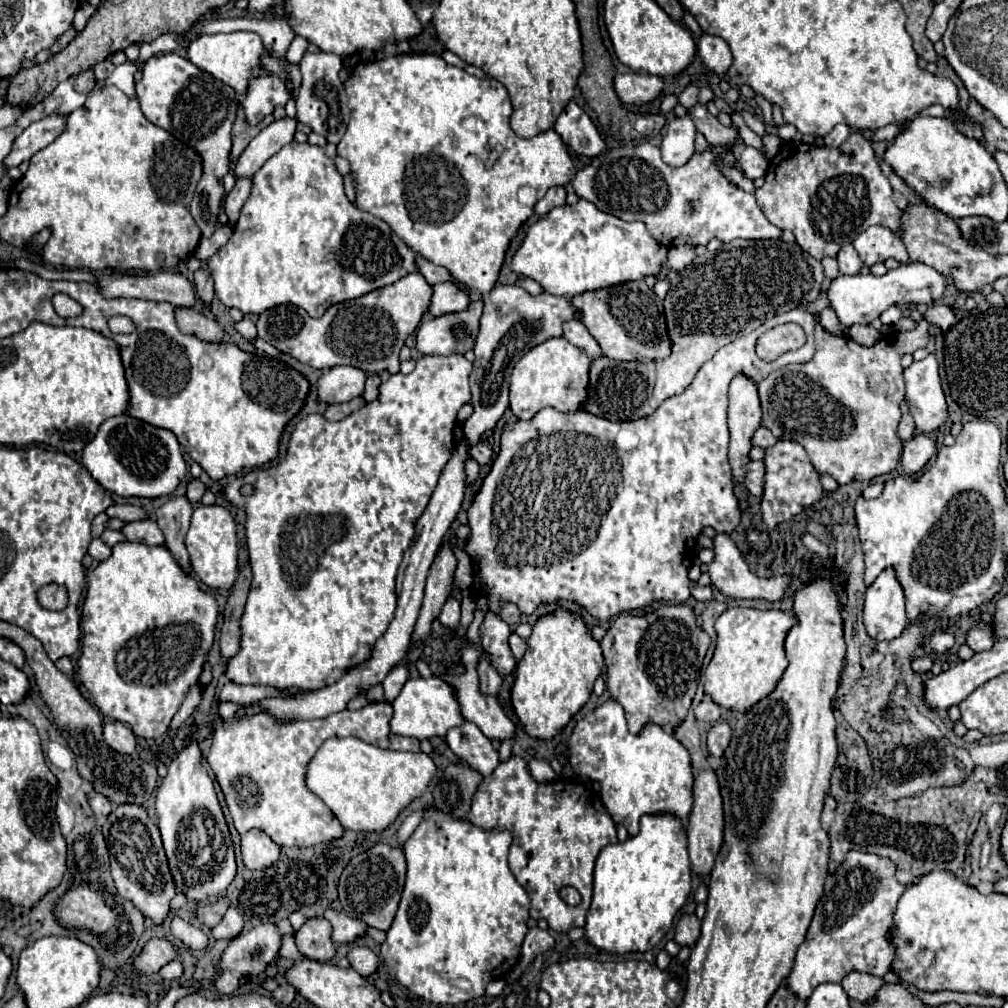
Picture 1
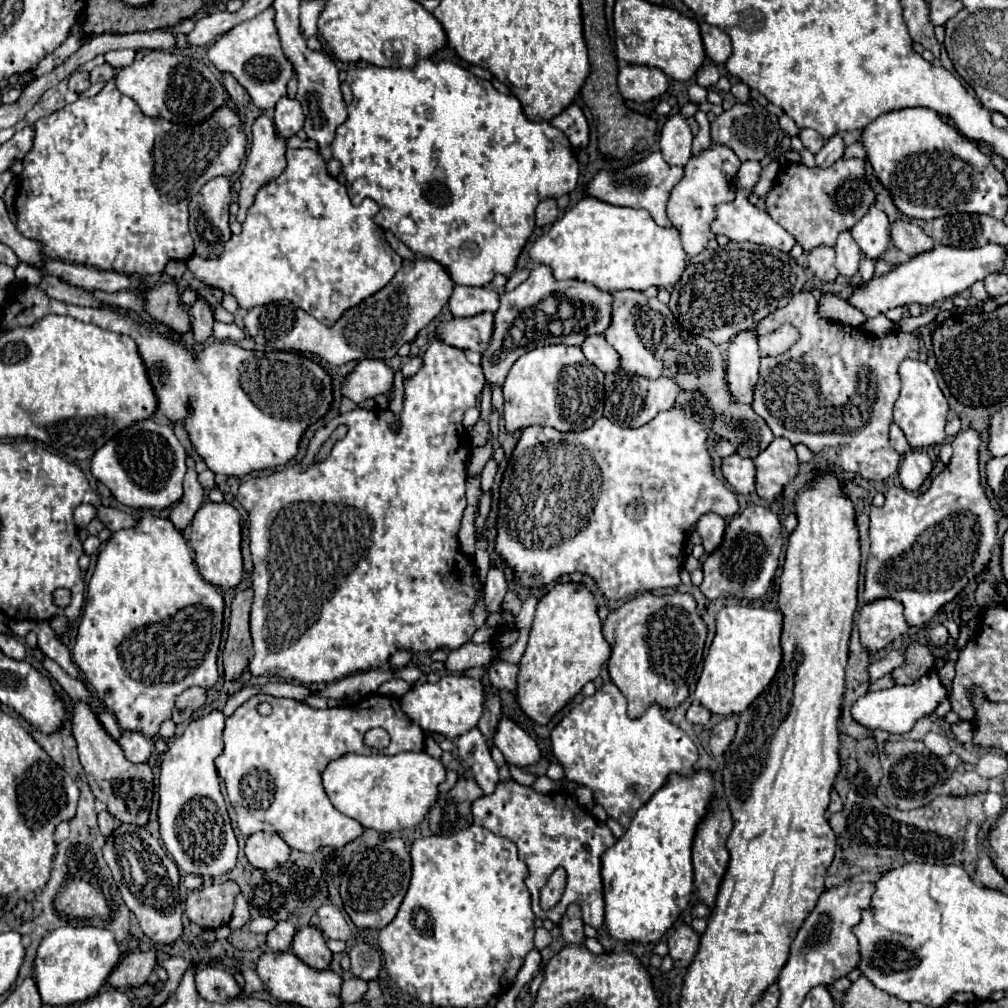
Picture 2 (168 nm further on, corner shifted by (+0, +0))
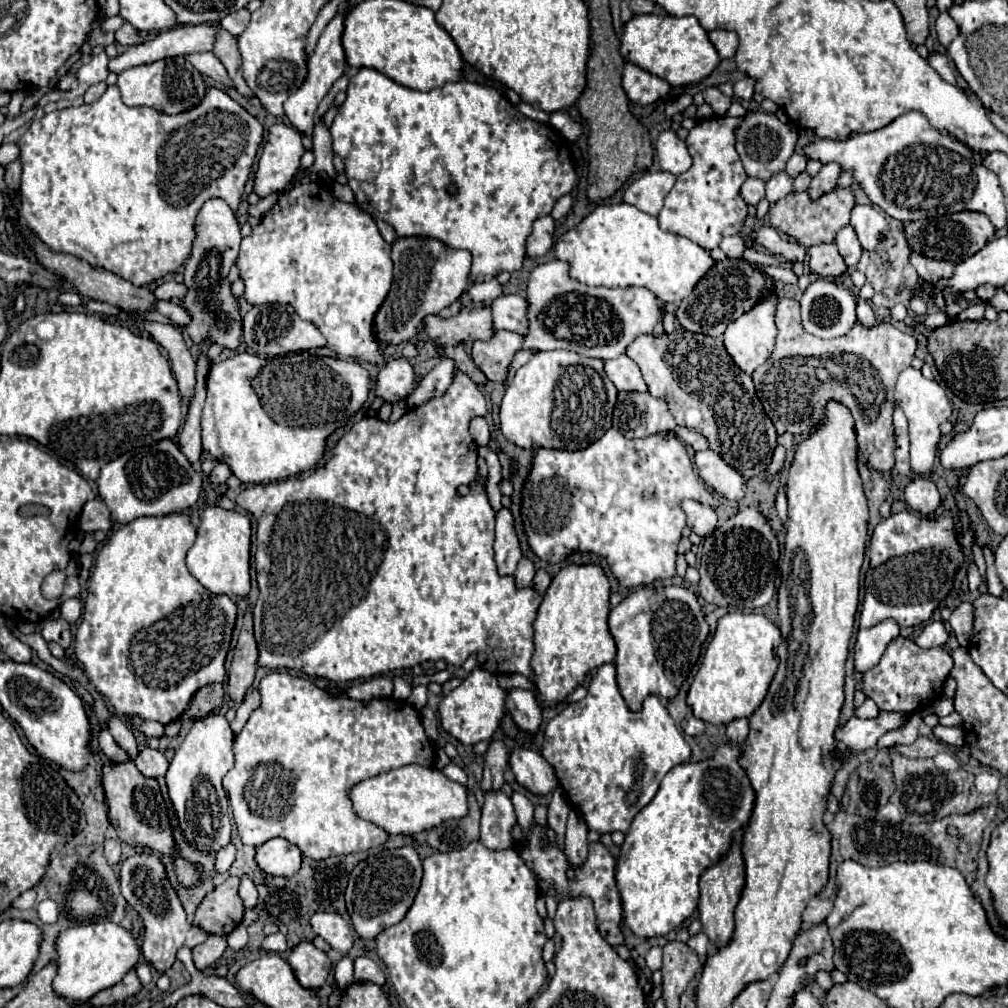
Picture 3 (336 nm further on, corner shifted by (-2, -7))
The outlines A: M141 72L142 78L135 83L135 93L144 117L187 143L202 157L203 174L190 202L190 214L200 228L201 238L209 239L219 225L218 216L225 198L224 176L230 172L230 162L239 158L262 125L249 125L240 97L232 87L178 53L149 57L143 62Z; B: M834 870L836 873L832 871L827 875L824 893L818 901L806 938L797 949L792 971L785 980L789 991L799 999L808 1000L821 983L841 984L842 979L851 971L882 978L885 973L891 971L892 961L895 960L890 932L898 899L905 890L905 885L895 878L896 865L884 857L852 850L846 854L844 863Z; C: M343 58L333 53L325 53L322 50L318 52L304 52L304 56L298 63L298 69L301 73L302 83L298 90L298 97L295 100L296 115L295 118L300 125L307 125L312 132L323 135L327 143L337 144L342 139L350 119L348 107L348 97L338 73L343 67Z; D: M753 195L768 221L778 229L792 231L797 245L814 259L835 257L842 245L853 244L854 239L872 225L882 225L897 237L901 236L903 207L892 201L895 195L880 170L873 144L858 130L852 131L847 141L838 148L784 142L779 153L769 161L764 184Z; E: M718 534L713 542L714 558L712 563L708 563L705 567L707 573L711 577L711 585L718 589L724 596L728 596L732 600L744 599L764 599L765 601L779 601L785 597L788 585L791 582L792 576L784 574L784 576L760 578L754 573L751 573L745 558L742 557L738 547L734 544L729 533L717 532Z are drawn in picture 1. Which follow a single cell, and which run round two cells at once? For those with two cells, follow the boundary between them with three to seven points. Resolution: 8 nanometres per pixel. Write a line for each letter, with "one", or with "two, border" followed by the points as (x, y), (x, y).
A: two, border (239, 102), (230, 130), (231, 160)
B: one
C: one
D: one
E: one

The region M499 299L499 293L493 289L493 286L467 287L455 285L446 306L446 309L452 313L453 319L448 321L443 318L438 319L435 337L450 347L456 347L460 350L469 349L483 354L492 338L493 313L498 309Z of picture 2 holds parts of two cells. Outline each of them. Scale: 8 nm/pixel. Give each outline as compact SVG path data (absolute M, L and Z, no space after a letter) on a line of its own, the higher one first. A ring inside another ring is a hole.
M455 285L446 309L453 317L474 317L482 312L495 313L499 306L499 293L493 286L467 287Z
M482 312L474 317L453 317L448 321L440 318L435 337L450 347L483 354L492 338L493 319L492 312Z

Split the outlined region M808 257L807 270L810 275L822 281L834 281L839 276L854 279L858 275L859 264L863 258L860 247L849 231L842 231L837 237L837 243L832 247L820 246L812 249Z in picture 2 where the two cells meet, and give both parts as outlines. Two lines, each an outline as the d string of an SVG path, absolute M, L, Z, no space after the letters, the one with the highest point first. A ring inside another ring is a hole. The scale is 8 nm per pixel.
M842 231L838 235L833 249L835 251L835 267L839 276L843 275L848 279L854 279L852 275L855 277L858 275L860 260L864 256L852 234L849 231Z
M820 246L812 249L808 257L807 270L810 275L822 279L822 281L834 281L839 278L835 267L835 251L832 247Z

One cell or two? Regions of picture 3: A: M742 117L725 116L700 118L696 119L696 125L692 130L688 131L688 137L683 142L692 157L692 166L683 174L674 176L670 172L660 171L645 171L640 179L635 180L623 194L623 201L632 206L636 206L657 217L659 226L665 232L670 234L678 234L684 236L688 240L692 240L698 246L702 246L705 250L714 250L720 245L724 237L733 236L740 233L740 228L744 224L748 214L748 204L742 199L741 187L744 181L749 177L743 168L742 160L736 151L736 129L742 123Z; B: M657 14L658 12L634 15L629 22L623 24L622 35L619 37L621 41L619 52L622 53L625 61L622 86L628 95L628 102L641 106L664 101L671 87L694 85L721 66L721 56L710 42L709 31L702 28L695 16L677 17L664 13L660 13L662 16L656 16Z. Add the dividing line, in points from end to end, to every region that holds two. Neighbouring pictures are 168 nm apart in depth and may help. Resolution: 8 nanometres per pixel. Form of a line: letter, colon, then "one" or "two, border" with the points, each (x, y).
A: two, border (677, 176), (665, 195), (663, 205), (657, 216)
B: two, border (625, 61), (631, 61), (661, 77), (670, 87)

